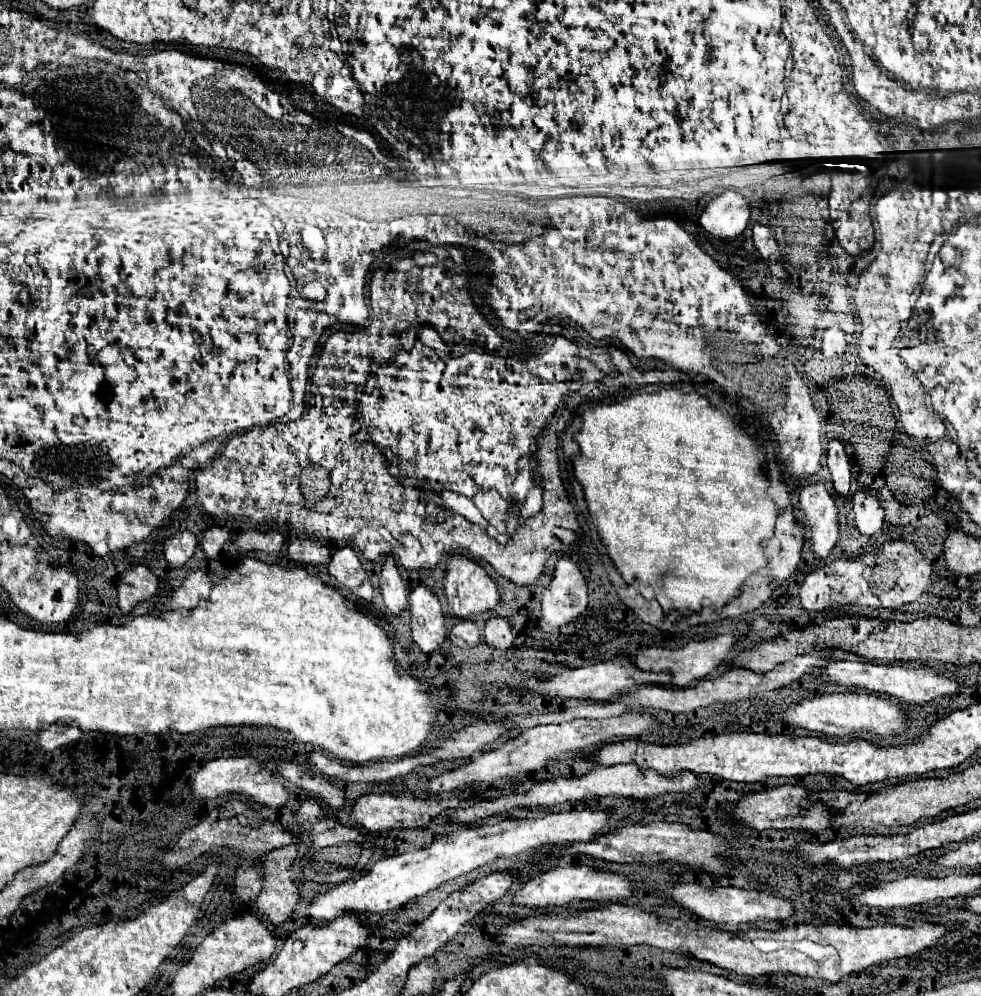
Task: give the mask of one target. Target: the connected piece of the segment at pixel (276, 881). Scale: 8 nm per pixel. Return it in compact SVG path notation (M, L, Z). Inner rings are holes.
M295 844L277 848L265 854L265 858L281 858L281 862L265 860L265 870L269 870L269 876L265 876L263 890L255 900L255 912L263 920L275 926L285 922L293 914L299 902L299 890L297 890L295 872L293 872L295 856L297 856Z

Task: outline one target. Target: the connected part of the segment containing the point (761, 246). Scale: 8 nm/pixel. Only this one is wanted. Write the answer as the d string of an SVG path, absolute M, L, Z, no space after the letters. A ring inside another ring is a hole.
M755 224L753 226L753 242L755 242L755 248L759 250L759 254L763 256L763 260L769 264L773 276L783 278L785 268L781 266L779 248L777 248L777 242L775 242L771 230L767 226L763 226L763 224Z

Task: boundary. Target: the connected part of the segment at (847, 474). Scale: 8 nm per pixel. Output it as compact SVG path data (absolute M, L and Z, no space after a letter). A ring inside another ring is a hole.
M831 440L827 444L827 466L833 476L833 486L839 494L849 494L851 484L851 462L845 454L845 448L839 440Z

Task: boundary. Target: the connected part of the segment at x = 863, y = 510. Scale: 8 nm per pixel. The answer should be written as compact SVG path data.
M859 490L853 496L853 522L861 534L875 534L883 526L883 516L883 506L871 492Z

